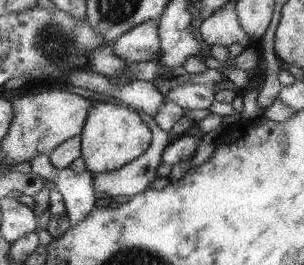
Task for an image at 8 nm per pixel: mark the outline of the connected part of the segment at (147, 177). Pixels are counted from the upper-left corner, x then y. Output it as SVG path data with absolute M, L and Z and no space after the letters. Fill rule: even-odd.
M142 110L136 112L152 130L153 142L151 148L131 164L116 171L94 173L96 192L103 192L108 198L122 195L134 197L150 189L152 182L158 177L156 170L163 163L164 150L169 146L168 132L164 132L155 120Z

